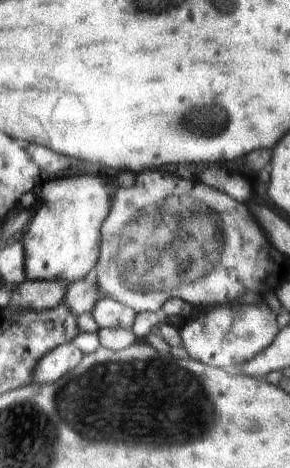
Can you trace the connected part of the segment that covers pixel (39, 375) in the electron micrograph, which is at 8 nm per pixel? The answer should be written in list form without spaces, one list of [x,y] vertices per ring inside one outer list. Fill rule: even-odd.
[[[63,344],[42,358],[41,364],[36,368],[35,382],[40,384],[58,382],[74,368],[78,368],[86,355],[78,344]]]

